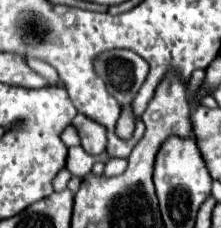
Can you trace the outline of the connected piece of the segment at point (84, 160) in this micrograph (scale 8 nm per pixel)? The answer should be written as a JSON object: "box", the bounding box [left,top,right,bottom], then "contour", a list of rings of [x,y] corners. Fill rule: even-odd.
{"box":[66,146,108,178],"contour":[[[76,146],[76,148],[70,148],[68,150],[68,160],[66,160],[66,168],[84,178],[88,174],[88,170],[92,170],[92,164],[94,162],[106,162],[108,156],[106,154],[100,154],[100,156],[90,156],[88,152],[84,152],[82,146]]]}

